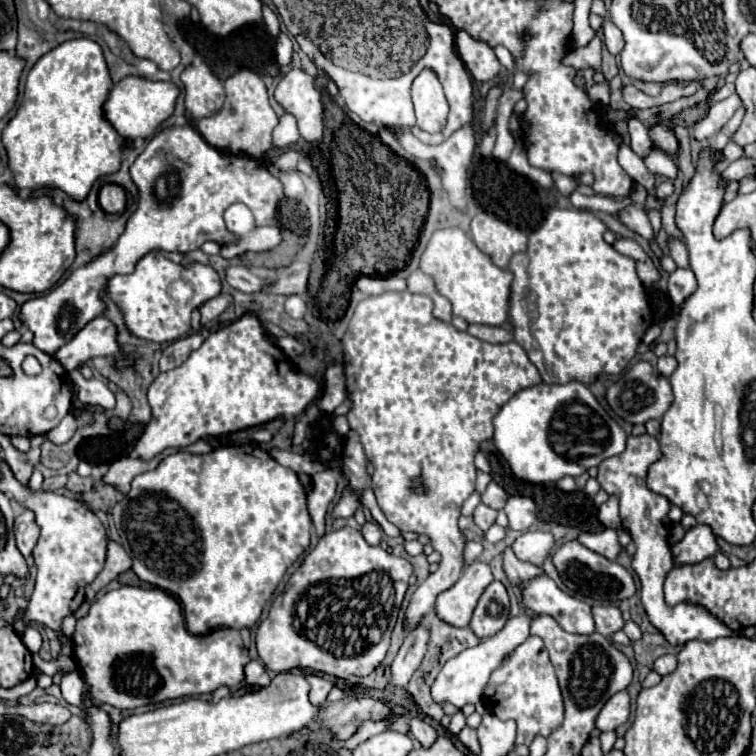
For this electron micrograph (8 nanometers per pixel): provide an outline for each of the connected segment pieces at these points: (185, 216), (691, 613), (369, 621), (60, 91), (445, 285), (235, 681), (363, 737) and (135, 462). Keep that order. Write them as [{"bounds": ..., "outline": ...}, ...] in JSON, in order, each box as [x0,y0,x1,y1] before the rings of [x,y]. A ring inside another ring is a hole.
[{"bounds":[19,125,283,355],"outline":[[[189,125],[171,127],[155,135],[131,165],[131,177],[139,187],[141,199],[115,247],[89,265],[75,269],[49,293],[21,305],[19,319],[33,331],[33,345],[49,355],[69,343],[91,319],[103,313],[105,305],[101,301],[101,291],[109,277],[131,273],[139,257],[153,249],[187,253],[199,249],[205,241],[227,245],[229,231],[223,225],[223,213],[233,203],[245,203],[253,211],[257,225],[275,225],[277,205],[283,199],[283,185],[267,171],[265,163],[223,153],[209,145],[203,135]]]},{"bounds":[597,433,733,645],"outline":[[[649,433],[639,435],[639,437],[631,435],[631,437],[627,437],[627,449],[621,455],[609,457],[599,465],[597,481],[605,493],[619,497],[623,527],[631,533],[631,537],[637,545],[637,553],[633,555],[633,569],[641,579],[641,601],[643,601],[643,607],[645,607],[645,613],[647,613],[651,625],[663,633],[663,637],[667,639],[669,645],[685,645],[687,641],[693,641],[693,639],[709,643],[719,637],[727,637],[733,631],[699,605],[681,603],[671,609],[665,605],[665,599],[663,599],[663,583],[665,583],[667,573],[673,567],[671,549],[667,543],[669,525],[671,525],[667,513],[671,509],[671,503],[665,497],[651,493],[645,485],[647,467],[653,461],[657,461],[659,455],[661,453],[659,453],[657,437],[653,437]]]},{"bounds":[257,527,413,679],"outline":[[[343,527],[343,529],[337,529],[337,531],[331,531],[331,533],[325,533],[323,539],[319,539],[317,547],[309,551],[309,555],[303,559],[303,563],[299,565],[299,569],[289,577],[287,581],[287,589],[275,597],[271,609],[269,609],[269,615],[267,619],[263,619],[257,627],[257,653],[259,657],[263,659],[265,667],[269,671],[275,671],[275,673],[283,673],[283,671],[289,671],[289,669],[313,669],[313,671],[319,671],[319,673],[327,673],[327,675],[333,675],[333,677],[339,677],[339,679],[347,679],[351,675],[355,677],[367,677],[369,673],[375,671],[375,667],[383,661],[387,649],[389,649],[389,637],[391,637],[391,631],[395,627],[395,621],[397,621],[397,615],[399,615],[399,609],[401,609],[401,603],[403,603],[403,597],[405,597],[405,591],[407,591],[407,581],[409,577],[413,575],[413,565],[407,561],[407,559],[401,559],[401,557],[395,557],[395,555],[389,555],[387,551],[383,551],[381,547],[373,547],[369,545],[361,531],[359,529],[351,529],[351,527]]]},{"bounds":[3,37,121,201],"outline":[[[87,37],[71,39],[49,53],[45,53],[29,71],[23,103],[15,117],[3,129],[3,145],[9,155],[9,167],[15,173],[15,185],[19,189],[35,189],[43,185],[59,187],[73,199],[81,201],[87,197],[97,177],[119,171],[121,167],[121,135],[103,117],[103,101],[113,89],[113,79],[99,43]]]},{"bounds":[419,227,513,325],"outline":[[[445,227],[433,233],[421,255],[419,269],[433,277],[435,289],[451,301],[453,315],[463,317],[469,323],[483,325],[503,325],[507,321],[507,299],[513,279],[511,273],[507,269],[499,269],[459,227]]]},{"bounds":[73,585,251,709],"outline":[[[129,585],[107,591],[101,599],[91,603],[87,617],[77,621],[77,629],[73,633],[73,653],[91,695],[99,703],[109,703],[117,709],[135,709],[147,703],[213,693],[221,685],[237,687],[243,683],[243,669],[251,661],[237,629],[193,635],[185,629],[183,613],[175,597],[161,589],[139,589]]]},{"bounds":[345,721,389,749],"outline":[[[365,721],[365,723],[361,725],[361,729],[359,729],[351,739],[345,741],[347,749],[355,749],[361,741],[367,741],[369,737],[373,737],[373,735],[377,735],[377,733],[381,733],[381,731],[385,731],[387,725],[389,725],[389,721],[377,721],[377,723],[375,723],[375,721]]]},{"bounds":[103,448,179,495],"outline":[[[167,448],[162,453],[159,453],[157,457],[153,457],[151,461],[141,461],[141,459],[131,459],[131,457],[117,459],[115,463],[109,465],[109,471],[103,475],[103,483],[107,483],[107,485],[119,489],[119,491],[125,495],[125,493],[129,491],[129,487],[131,487],[131,481],[133,481],[137,475],[155,469],[163,457],[167,457],[178,451],[179,449],[176,448]]]}]

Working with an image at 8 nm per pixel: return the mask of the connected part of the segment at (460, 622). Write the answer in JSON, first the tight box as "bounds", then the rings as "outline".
{"bounds":[435,561,493,627],"outline":[[[473,561],[463,569],[459,581],[453,587],[439,593],[435,601],[437,617],[447,625],[467,627],[481,593],[491,581],[493,575],[489,565],[483,561]]]}

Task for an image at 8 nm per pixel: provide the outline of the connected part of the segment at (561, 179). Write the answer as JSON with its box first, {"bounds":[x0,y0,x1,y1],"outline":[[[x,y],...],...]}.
{"bounds":[551,171,577,195],"outline":[[[551,171],[551,177],[553,177],[555,185],[557,185],[557,191],[561,191],[563,195],[569,195],[577,187],[575,177],[569,177],[569,175],[563,175],[563,173],[557,173],[557,171]]]}

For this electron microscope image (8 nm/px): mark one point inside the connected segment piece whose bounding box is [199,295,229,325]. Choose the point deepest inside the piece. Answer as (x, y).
(211, 309)

